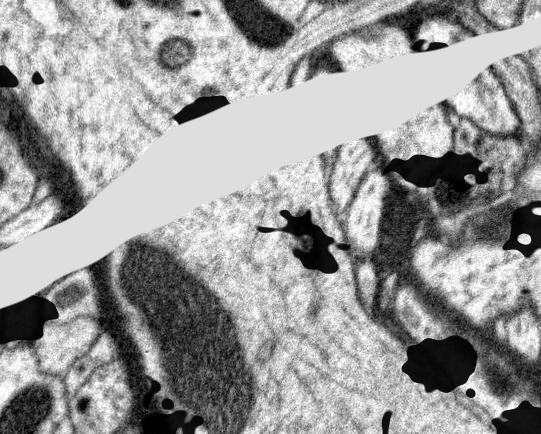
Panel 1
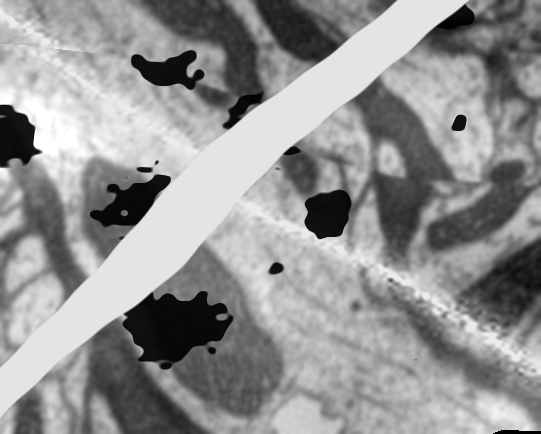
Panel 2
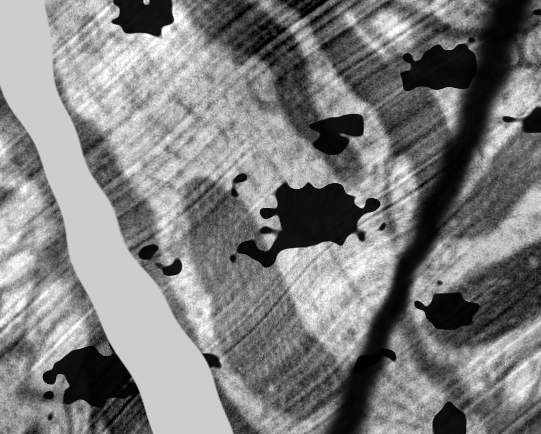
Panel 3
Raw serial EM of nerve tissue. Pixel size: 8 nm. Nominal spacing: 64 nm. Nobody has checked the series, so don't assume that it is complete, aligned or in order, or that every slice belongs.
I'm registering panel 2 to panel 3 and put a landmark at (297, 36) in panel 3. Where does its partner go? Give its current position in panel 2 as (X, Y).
(244, 18)

